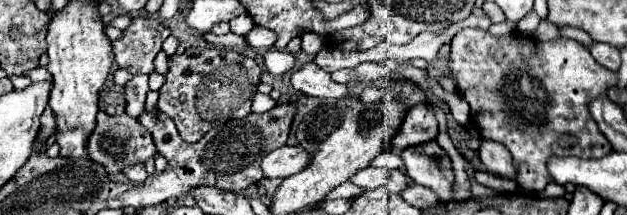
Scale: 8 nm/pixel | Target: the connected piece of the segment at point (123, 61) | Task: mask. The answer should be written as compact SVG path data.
M133 17L133 23L125 35L113 41L113 55L117 65L133 75L151 75L155 71L155 55L161 51L161 43L169 35L171 31L163 25L161 19Z

